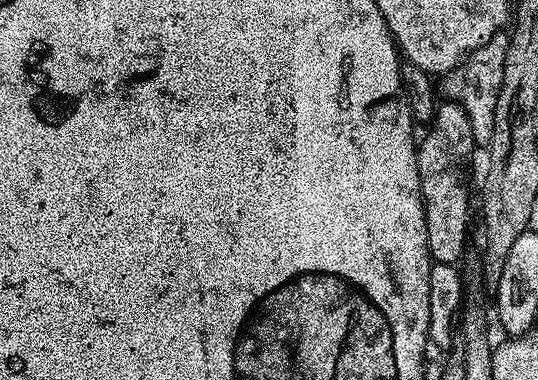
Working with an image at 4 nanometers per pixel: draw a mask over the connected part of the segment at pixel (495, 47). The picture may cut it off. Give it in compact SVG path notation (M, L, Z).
M505 33L494 35L491 41L477 51L472 51L461 60L460 65L451 69L440 80L439 91L446 100L457 103L467 113L467 121L471 121L468 134L481 149L488 148L491 133L495 127L495 101L499 97L499 89L503 81L503 61L507 53L509 36Z

